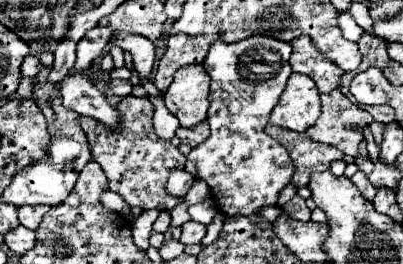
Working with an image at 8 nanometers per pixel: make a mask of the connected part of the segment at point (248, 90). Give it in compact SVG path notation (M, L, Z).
M248 37L238 43L222 43L214 41L210 47L210 53L204 59L204 67L208 75L212 77L210 81L210 109L208 109L208 123L210 123L210 137L202 141L202 145L194 147L188 153L186 161L186 171L192 173L196 179L202 179L208 183L212 197L218 203L218 209L224 215L252 215L258 213L262 207L276 205L280 191L292 183L294 175L294 165L290 161L288 151L274 139L270 137L264 129L270 121L270 113L274 105L278 105L278 99L286 87L286 81L292 73L290 69L290 53L292 45L272 39L272 37Z

